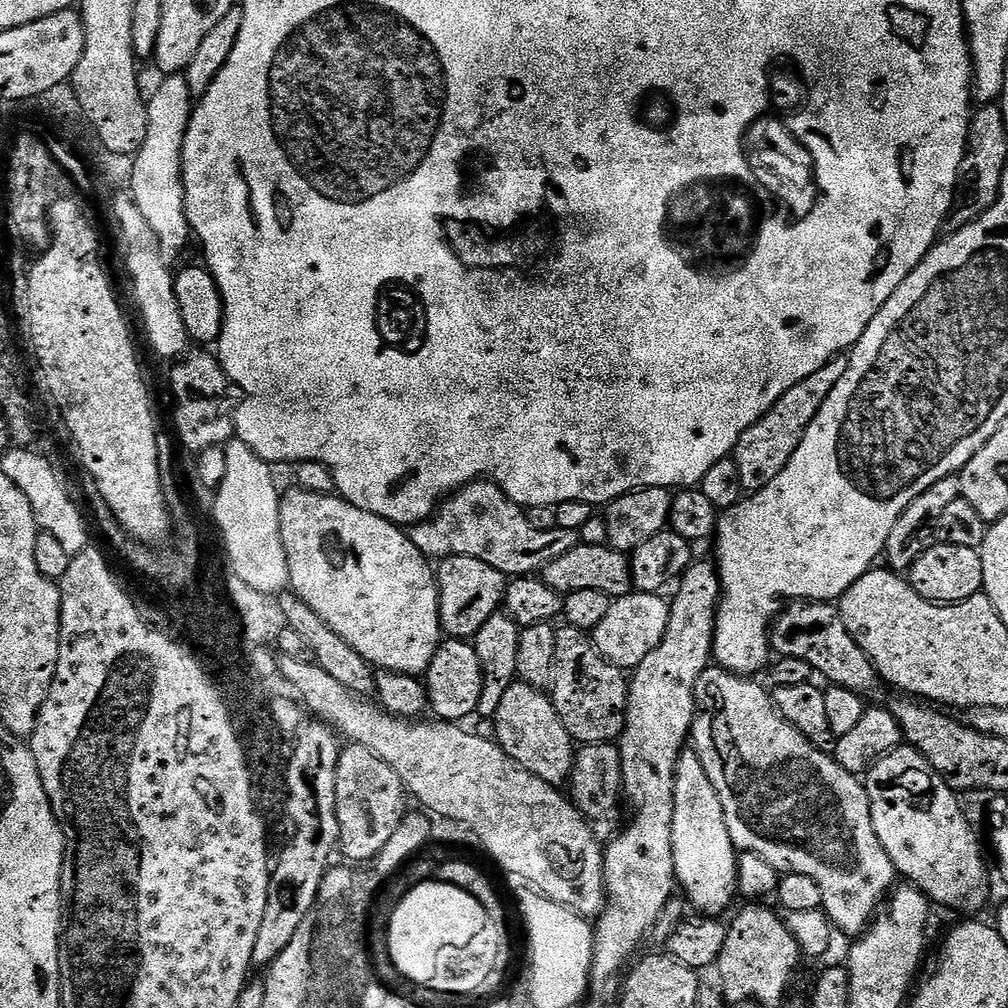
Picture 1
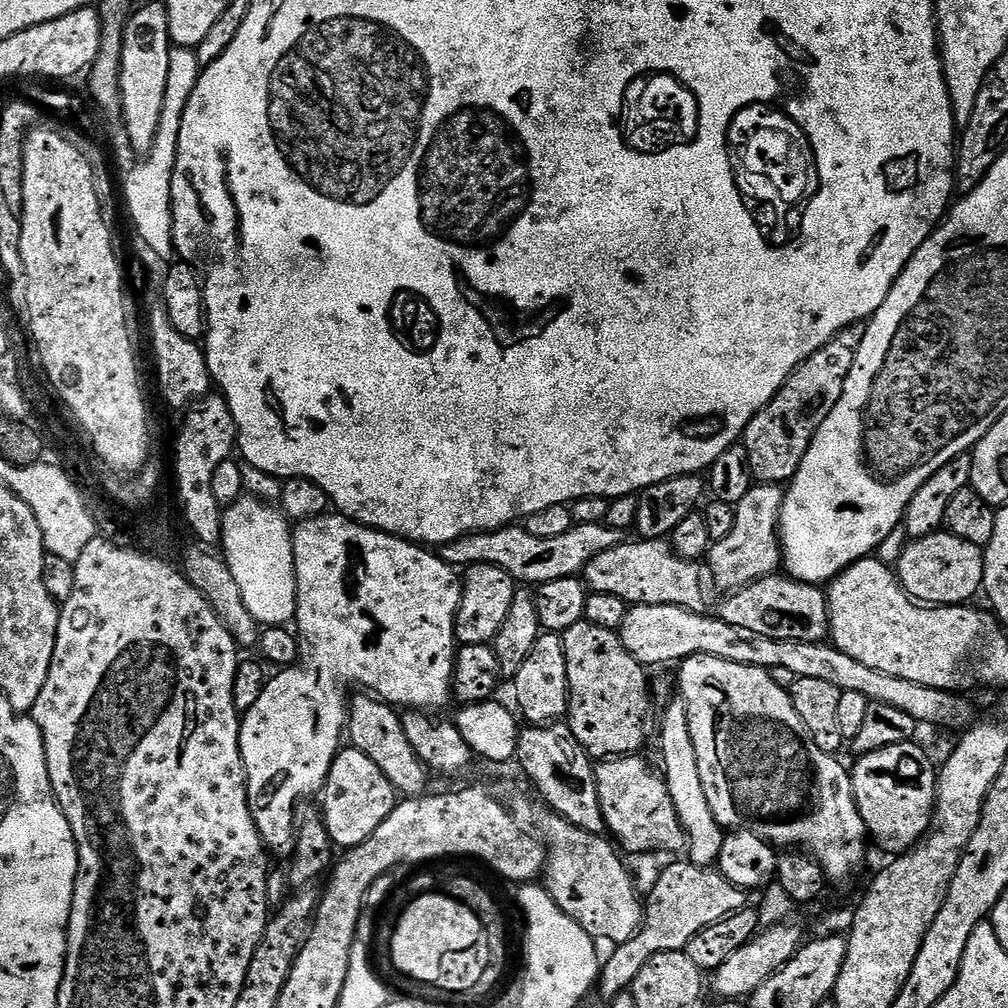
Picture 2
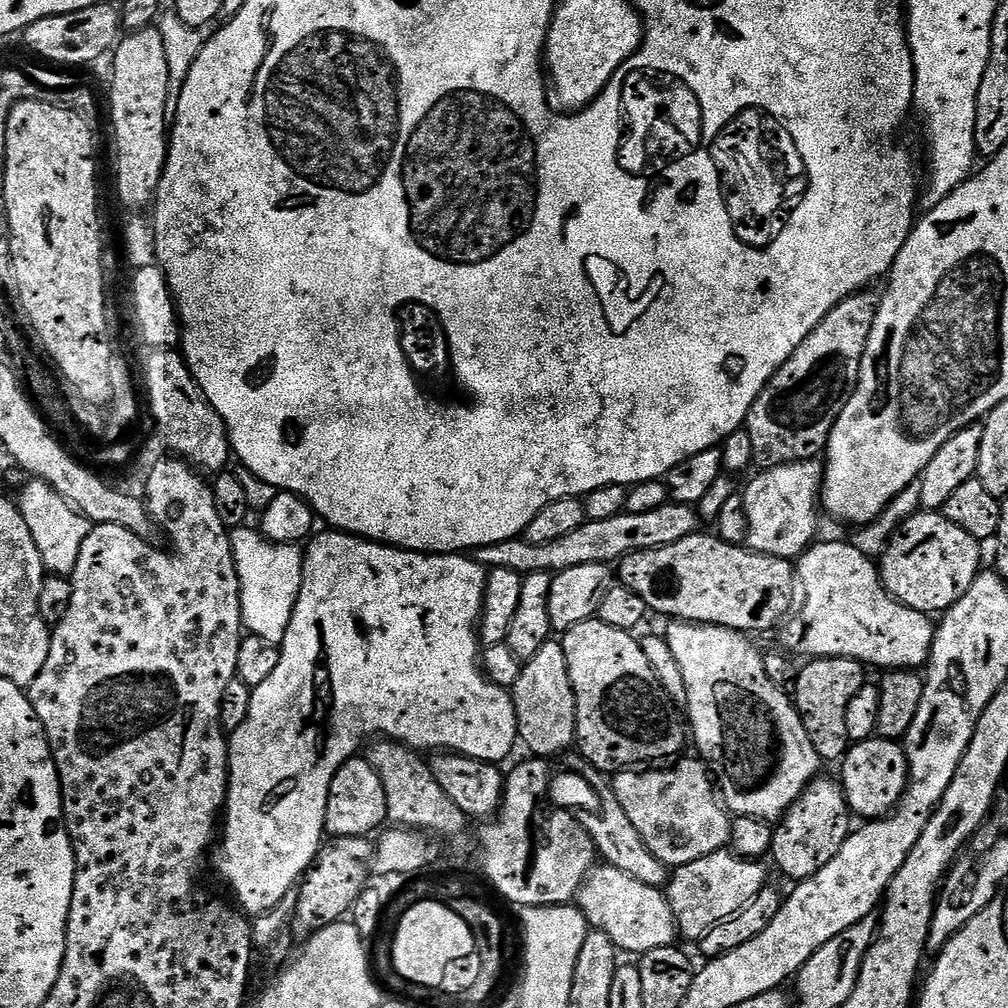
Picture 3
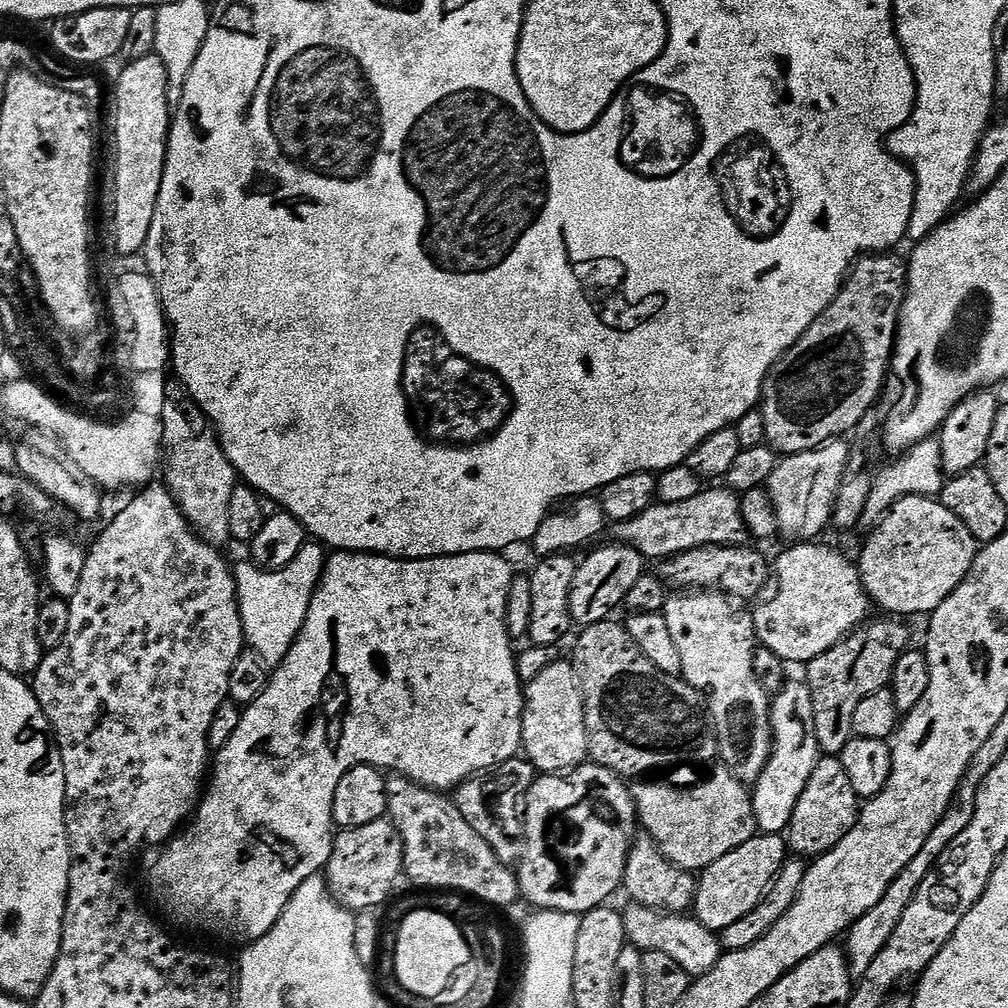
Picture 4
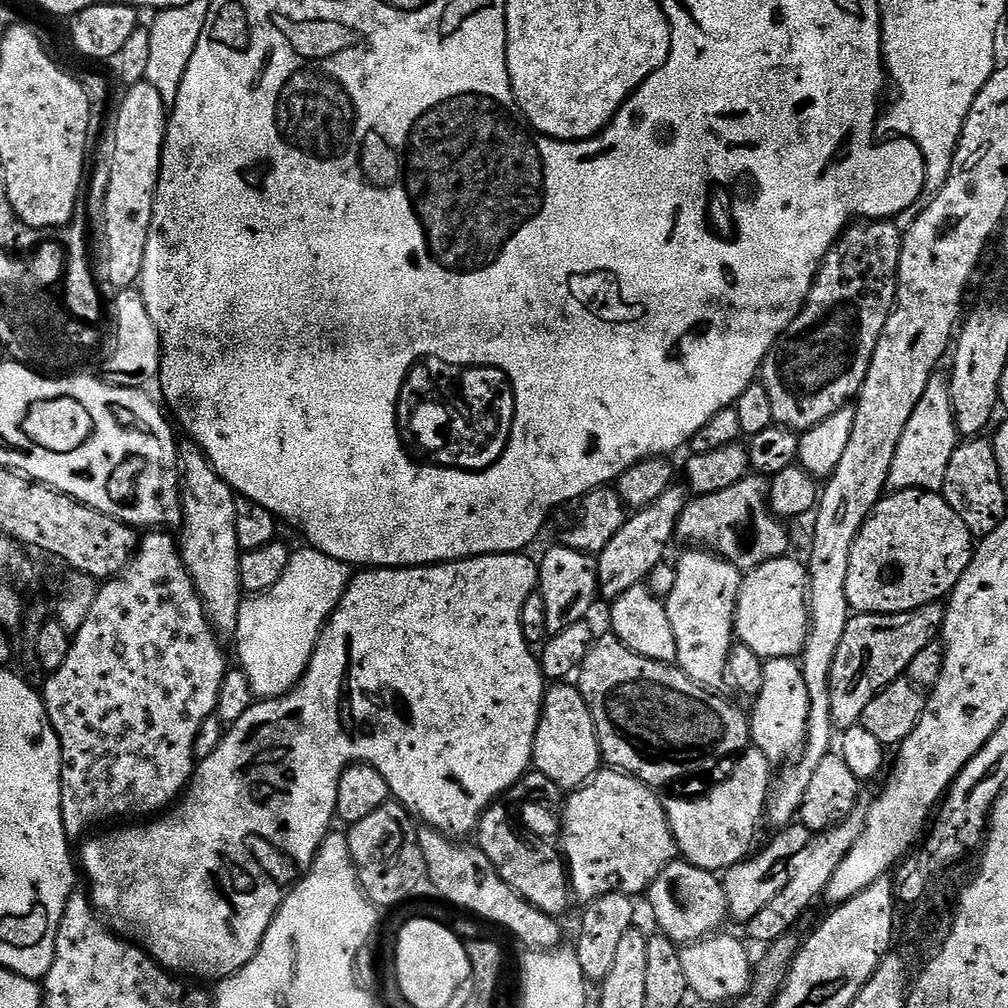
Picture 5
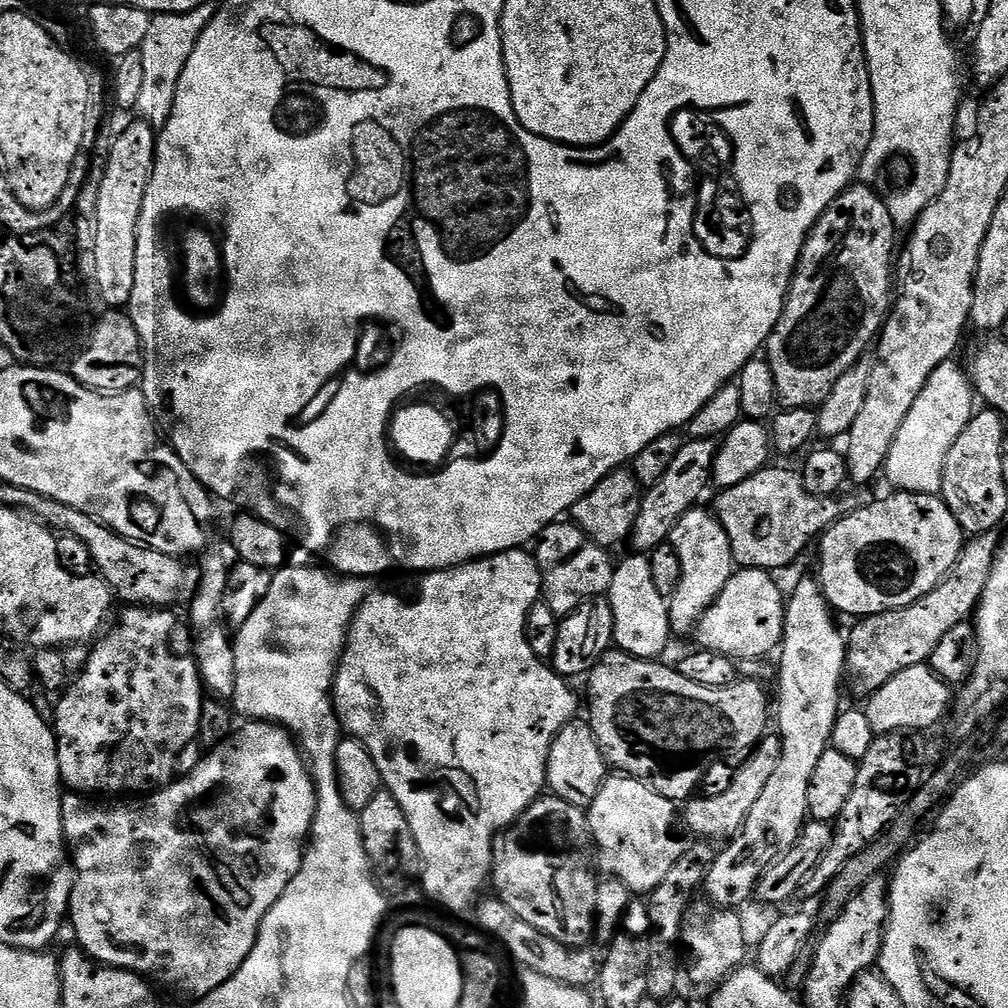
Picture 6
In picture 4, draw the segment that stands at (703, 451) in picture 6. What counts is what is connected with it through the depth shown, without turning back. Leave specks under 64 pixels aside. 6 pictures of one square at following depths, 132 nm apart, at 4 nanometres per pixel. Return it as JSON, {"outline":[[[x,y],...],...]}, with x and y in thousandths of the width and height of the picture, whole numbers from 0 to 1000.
{"outline":[[[606,538],[600,544],[588,543],[583,553],[572,559],[569,581],[565,585],[565,609],[568,620],[582,621],[604,614],[607,606],[618,600],[629,577],[641,569],[639,551],[621,540]]]}

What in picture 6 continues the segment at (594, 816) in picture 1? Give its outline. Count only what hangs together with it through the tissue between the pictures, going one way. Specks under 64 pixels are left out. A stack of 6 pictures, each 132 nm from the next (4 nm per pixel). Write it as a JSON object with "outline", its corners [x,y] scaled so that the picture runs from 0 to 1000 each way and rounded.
{"outline":[[[759,729],[758,733],[745,743],[744,749],[737,755],[739,758],[731,764],[730,771],[723,776],[722,783],[719,786],[714,786],[711,790],[691,789],[682,795],[681,801],[683,803],[678,803],[677,806],[682,820],[684,817],[694,828],[691,830],[702,835],[711,835],[710,833],[718,835],[729,829],[740,815],[744,803],[748,801],[748,796],[752,796],[752,791],[760,781],[760,776],[764,776],[764,771],[767,770],[768,764],[772,760],[772,752],[775,748],[776,740],[773,729]]]}

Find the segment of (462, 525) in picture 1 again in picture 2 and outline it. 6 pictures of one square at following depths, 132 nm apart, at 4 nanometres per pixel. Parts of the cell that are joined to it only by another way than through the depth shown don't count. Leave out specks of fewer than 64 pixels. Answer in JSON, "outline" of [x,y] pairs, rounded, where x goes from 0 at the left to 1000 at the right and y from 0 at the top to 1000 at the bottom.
{"outline":[[[572,520],[554,534],[530,534],[518,522],[496,524],[492,528],[469,528],[449,540],[436,545],[437,555],[449,562],[489,560],[502,565],[509,575],[520,581],[535,581],[563,571],[574,572],[578,563],[597,546],[605,546],[617,538],[617,529],[599,520]]]}

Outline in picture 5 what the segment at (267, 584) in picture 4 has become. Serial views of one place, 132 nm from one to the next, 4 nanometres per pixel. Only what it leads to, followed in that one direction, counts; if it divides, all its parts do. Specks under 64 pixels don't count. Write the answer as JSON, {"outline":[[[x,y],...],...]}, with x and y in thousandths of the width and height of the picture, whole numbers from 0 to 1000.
{"outline":[[[301,543],[296,545],[295,548],[293,545],[287,551],[286,561],[280,569],[280,573],[276,573],[276,577],[272,577],[272,581],[268,581],[268,585],[247,590],[238,596],[236,625],[232,632],[234,647],[238,650],[236,659],[244,669],[251,691],[259,694],[270,694],[274,690],[285,690],[287,685],[300,674],[302,666],[306,664],[310,647],[313,644],[317,626],[321,623],[321,619],[330,605],[337,600],[337,593],[342,584],[345,583],[346,561],[319,550],[314,544]]]}

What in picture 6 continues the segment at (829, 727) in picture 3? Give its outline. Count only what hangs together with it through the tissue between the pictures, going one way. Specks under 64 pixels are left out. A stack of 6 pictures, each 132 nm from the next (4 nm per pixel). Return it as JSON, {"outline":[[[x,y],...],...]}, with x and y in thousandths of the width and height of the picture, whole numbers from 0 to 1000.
{"outline":[[[991,527],[975,528],[972,532],[963,533],[957,539],[950,558],[945,562],[943,567],[938,571],[937,576],[930,583],[923,585],[923,589],[911,593],[898,603],[888,603],[875,609],[859,611],[846,618],[849,620],[846,621],[845,628],[842,626],[839,631],[841,640],[839,667],[843,672],[843,677],[845,673],[846,685],[854,692],[860,692],[867,685],[879,681],[879,677],[883,677],[883,673],[887,673],[887,669],[891,669],[891,665],[899,665],[902,661],[921,659],[931,637],[935,637],[935,632],[938,629],[942,629],[942,625],[946,625],[946,621],[957,618],[967,608],[968,601],[974,591],[974,585],[978,583],[978,577],[982,573],[982,565],[986,562],[986,554],[988,547],[992,545],[993,535]]]}

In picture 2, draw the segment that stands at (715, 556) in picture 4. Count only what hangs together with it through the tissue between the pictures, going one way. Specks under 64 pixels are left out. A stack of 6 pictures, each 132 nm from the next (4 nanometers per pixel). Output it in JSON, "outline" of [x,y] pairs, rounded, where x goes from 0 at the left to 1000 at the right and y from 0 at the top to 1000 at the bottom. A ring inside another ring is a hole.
{"outline":[[[638,534],[628,535],[628,540],[623,538],[616,538],[613,542],[609,542],[605,546],[597,546],[597,550],[593,550],[591,554],[586,556],[577,566],[577,575],[581,580],[584,588],[592,587],[593,589],[609,589],[609,593],[617,593],[620,599],[626,601],[629,599],[640,599],[641,601],[677,601],[683,603],[687,607],[697,608],[698,603],[698,575],[700,579],[700,567],[697,563],[689,556],[678,556],[676,552],[671,551],[667,547],[666,541],[662,535],[656,534],[653,536],[641,536]],[[767,569],[730,584],[719,595],[722,596],[715,601],[712,611],[724,617],[724,621],[737,621],[739,625],[748,625],[748,629],[760,629],[760,633],[769,635],[813,639],[822,634],[821,593],[816,582],[798,579],[781,569]]]}

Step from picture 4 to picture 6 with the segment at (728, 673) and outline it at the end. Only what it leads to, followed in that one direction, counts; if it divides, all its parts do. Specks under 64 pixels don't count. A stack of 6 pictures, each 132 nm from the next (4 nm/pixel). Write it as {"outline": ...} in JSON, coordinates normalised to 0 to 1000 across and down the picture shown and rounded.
{"outline":[[[698,502],[686,504],[673,514],[673,522],[669,522],[665,538],[673,546],[673,554],[677,554],[677,577],[673,577],[673,585],[663,595],[663,608],[667,618],[667,626],[672,632],[679,631],[689,624],[698,606],[704,602],[720,585],[720,577],[724,577],[726,568],[731,563],[726,552],[724,534],[710,513],[709,507],[698,505]]]}

